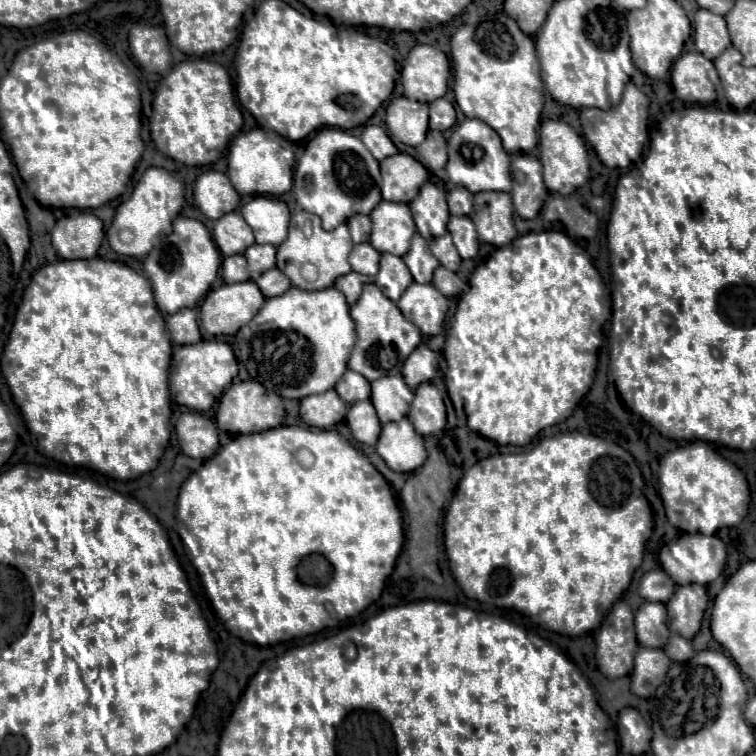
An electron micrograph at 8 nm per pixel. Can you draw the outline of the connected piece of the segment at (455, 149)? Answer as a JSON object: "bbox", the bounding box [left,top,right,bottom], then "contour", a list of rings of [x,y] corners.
{"bbox":[447,119,511,193],"contour":[[[465,119],[453,129],[449,137],[449,161],[447,175],[449,181],[469,189],[471,193],[479,191],[509,191],[511,175],[509,175],[509,153],[503,149],[499,135],[479,119]]]}

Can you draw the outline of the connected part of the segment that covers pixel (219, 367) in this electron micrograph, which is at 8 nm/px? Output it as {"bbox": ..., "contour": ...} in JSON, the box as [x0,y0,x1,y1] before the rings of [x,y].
{"bbox":[169,341,237,411],"contour":[[[199,341],[197,345],[181,345],[173,349],[173,363],[169,369],[169,391],[179,405],[195,411],[207,411],[231,385],[237,375],[237,361],[225,341]]]}

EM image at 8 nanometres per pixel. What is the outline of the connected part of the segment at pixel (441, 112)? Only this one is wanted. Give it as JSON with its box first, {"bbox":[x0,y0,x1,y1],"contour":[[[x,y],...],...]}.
{"bbox":[425,99,455,131],"contour":[[[437,99],[433,103],[425,103],[429,107],[430,130],[447,131],[455,125],[455,109],[447,99]]]}

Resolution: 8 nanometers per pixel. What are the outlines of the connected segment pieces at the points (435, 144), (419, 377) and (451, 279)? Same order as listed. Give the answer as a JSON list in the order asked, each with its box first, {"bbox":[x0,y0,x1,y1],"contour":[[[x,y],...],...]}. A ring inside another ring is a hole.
[{"bbox":[411,131,447,173],"contour":[[[429,131],[427,139],[421,145],[411,149],[411,155],[417,161],[421,161],[431,173],[435,173],[435,171],[445,167],[445,161],[447,161],[445,149],[447,149],[445,137],[441,133],[437,133],[437,131]]]},{"bbox":[403,343,437,389],"contour":[[[421,343],[405,361],[403,369],[403,379],[405,383],[415,389],[419,383],[431,381],[437,373],[437,353],[431,351],[425,343]]]},{"bbox":[433,265,463,297],"contour":[[[439,265],[433,275],[433,285],[437,285],[437,289],[441,289],[441,293],[445,293],[445,297],[457,297],[457,295],[461,295],[463,281],[453,271]]]}]

